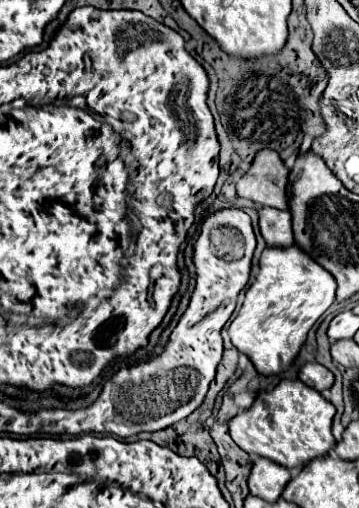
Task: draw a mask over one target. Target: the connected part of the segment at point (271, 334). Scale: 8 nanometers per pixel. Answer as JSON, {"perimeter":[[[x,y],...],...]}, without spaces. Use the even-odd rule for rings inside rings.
{"perimeter":[[[298,246],[266,248],[260,258],[256,282],[248,288],[244,304],[236,318],[228,324],[226,334],[232,346],[248,356],[260,376],[284,372],[298,356],[314,322],[330,308],[336,294],[336,280],[318,266]]]}

